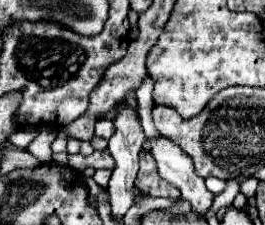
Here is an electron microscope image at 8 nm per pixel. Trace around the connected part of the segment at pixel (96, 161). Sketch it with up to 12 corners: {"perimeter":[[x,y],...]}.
{"perimeter":[[93,152],[87,156],[87,166],[113,170],[115,160],[111,154]]}

